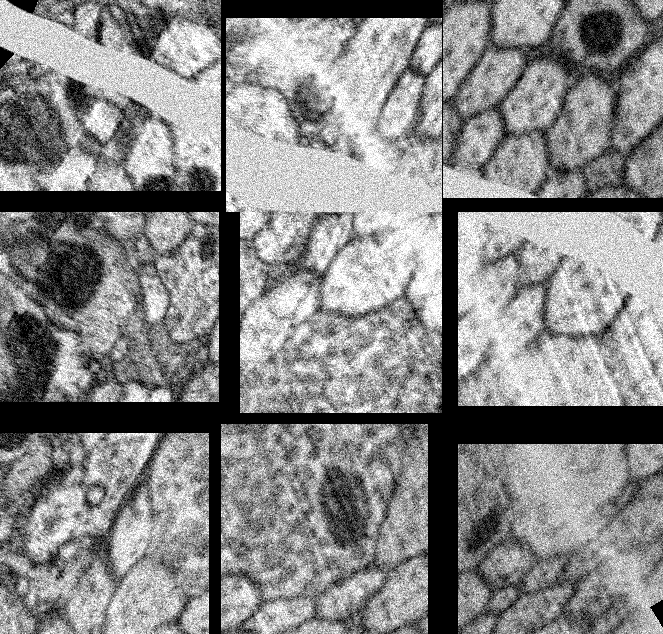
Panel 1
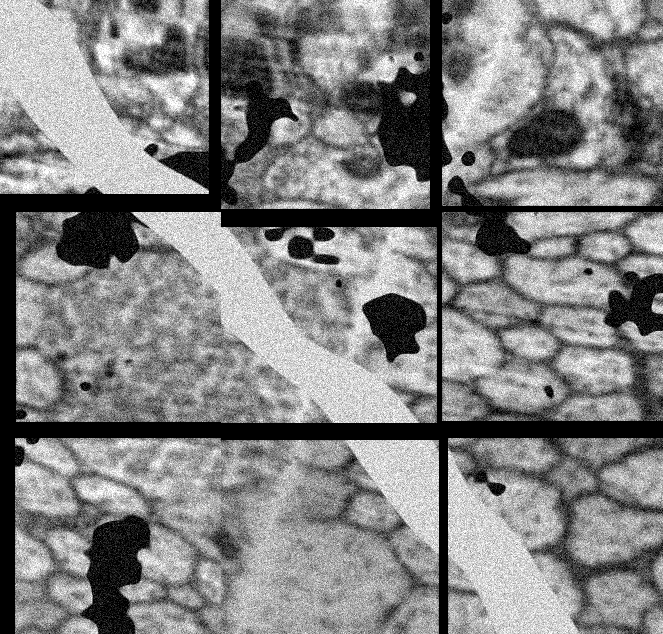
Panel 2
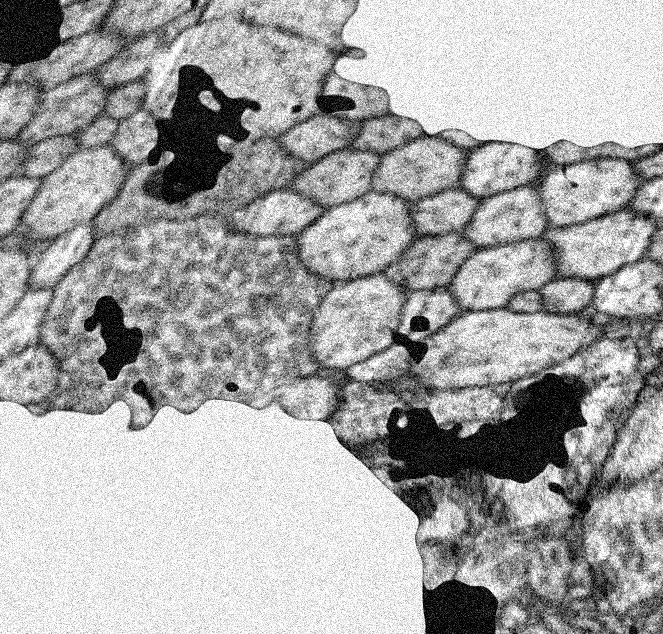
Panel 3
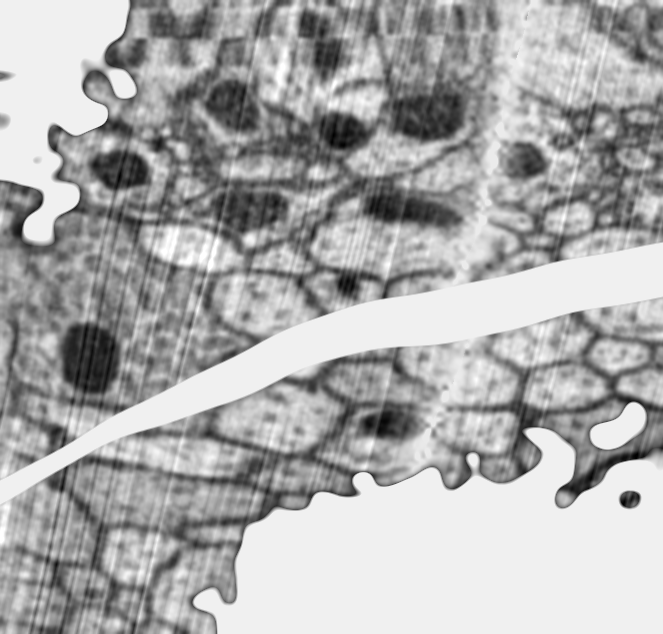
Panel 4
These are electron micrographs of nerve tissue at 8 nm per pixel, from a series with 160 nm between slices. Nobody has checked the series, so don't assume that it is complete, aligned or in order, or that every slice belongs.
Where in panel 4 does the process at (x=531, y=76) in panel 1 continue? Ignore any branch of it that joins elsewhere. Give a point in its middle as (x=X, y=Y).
(x=480, y=432)

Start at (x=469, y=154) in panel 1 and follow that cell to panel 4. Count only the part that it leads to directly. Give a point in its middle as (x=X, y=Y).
(x=379, y=439)

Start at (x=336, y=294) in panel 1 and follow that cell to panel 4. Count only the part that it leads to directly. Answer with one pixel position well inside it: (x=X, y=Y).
(x=270, y=306)

